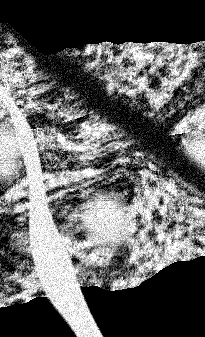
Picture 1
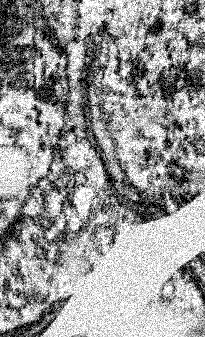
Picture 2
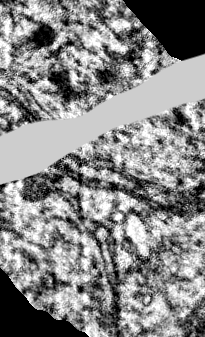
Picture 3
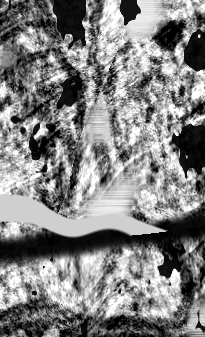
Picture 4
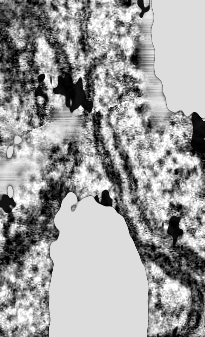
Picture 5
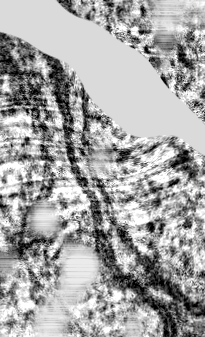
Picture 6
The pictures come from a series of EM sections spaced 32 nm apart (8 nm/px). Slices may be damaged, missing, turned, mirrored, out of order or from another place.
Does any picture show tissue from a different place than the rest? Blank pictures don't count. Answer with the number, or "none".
none

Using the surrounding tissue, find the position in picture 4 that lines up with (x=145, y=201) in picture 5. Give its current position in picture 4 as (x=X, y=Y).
(x=141, y=209)

